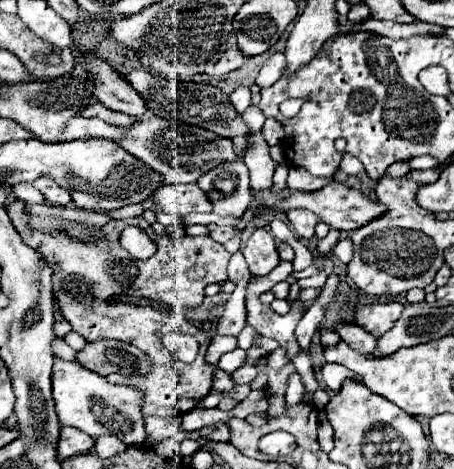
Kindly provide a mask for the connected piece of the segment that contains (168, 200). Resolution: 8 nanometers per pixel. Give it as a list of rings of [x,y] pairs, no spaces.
[[[197,183],[187,185],[163,185],[153,195],[157,205],[165,209],[167,213],[173,213],[175,217],[185,217],[187,213],[211,213],[213,203],[209,201],[209,195],[199,189]]]

